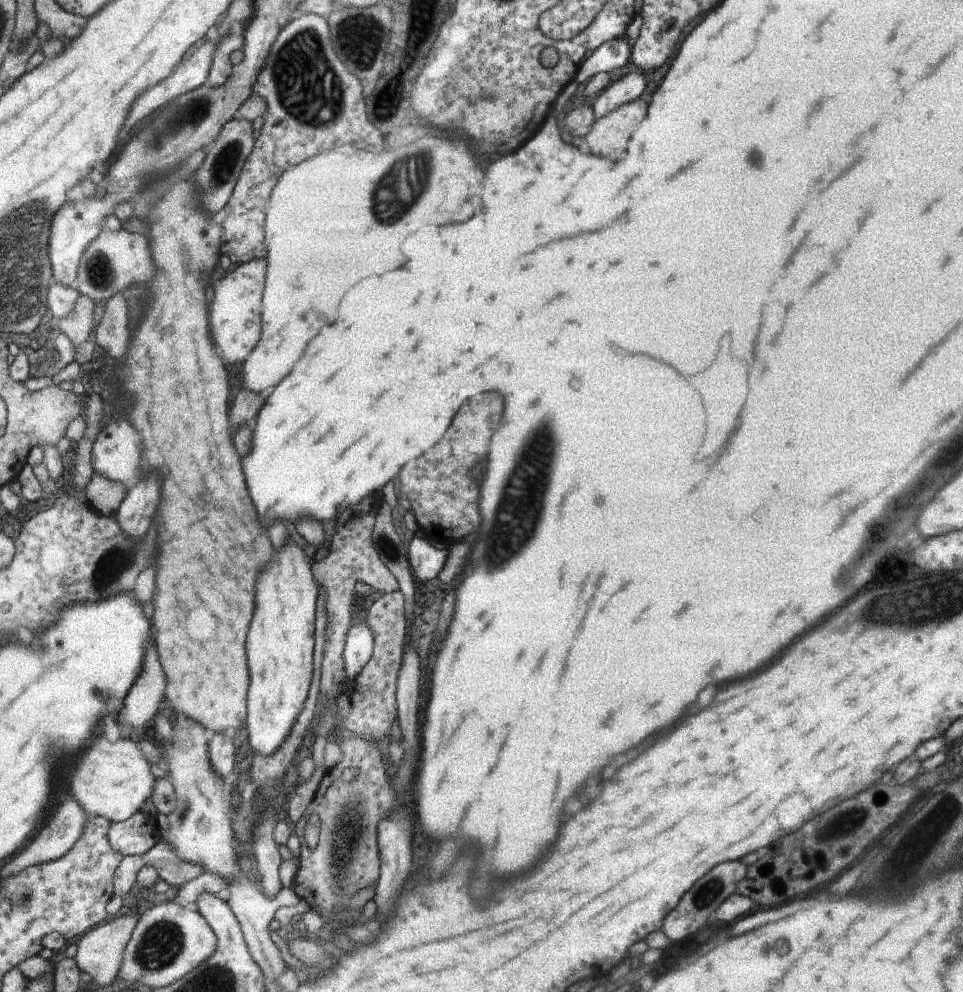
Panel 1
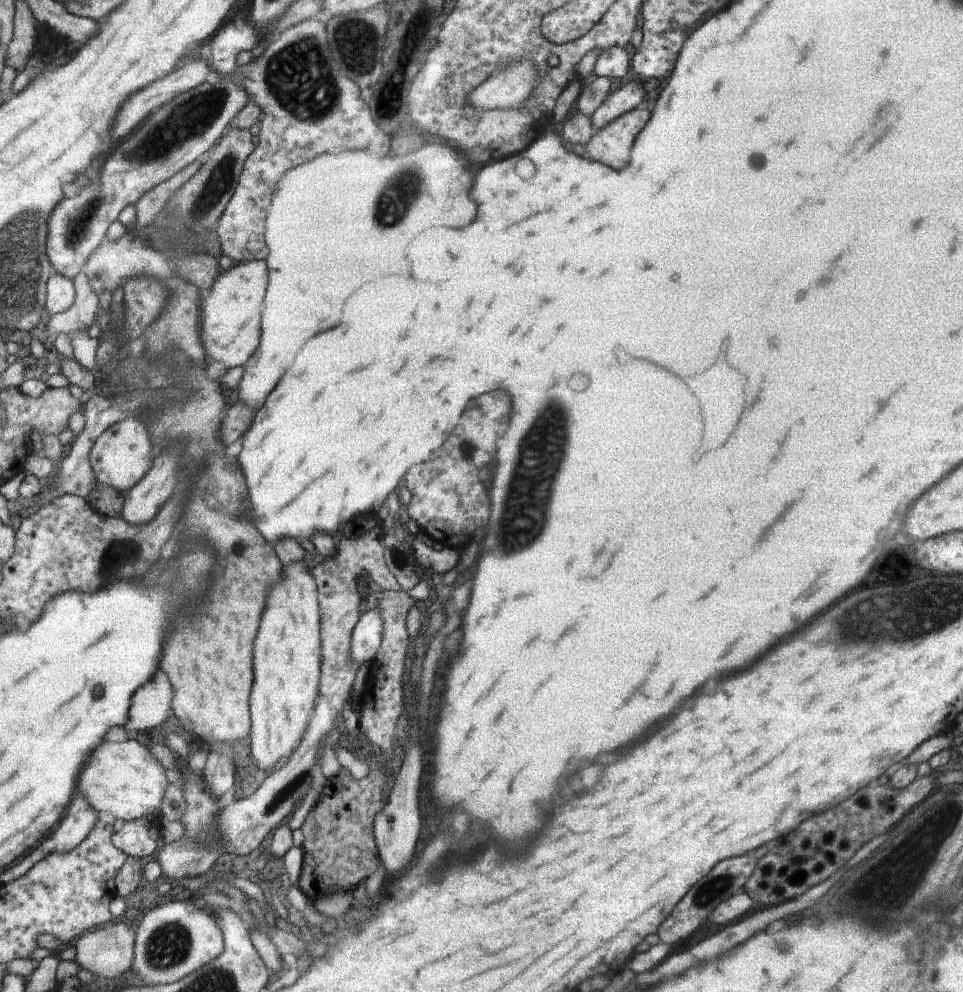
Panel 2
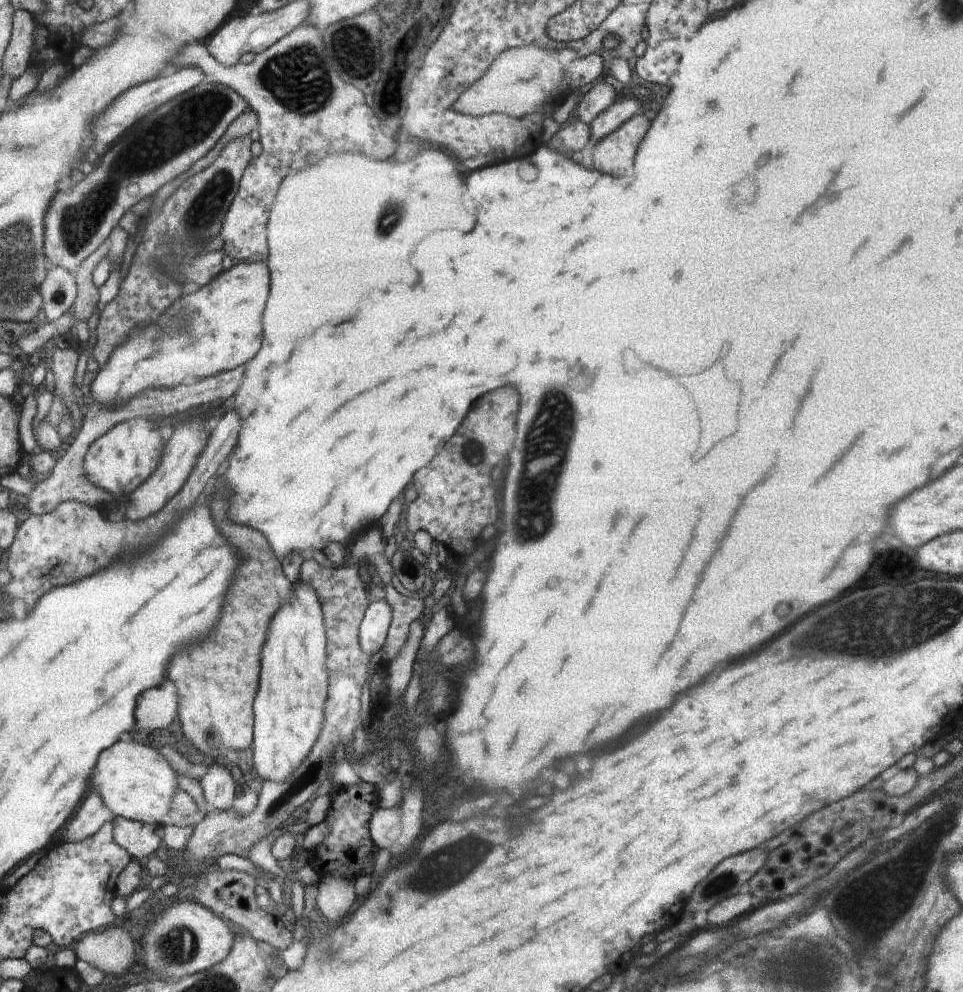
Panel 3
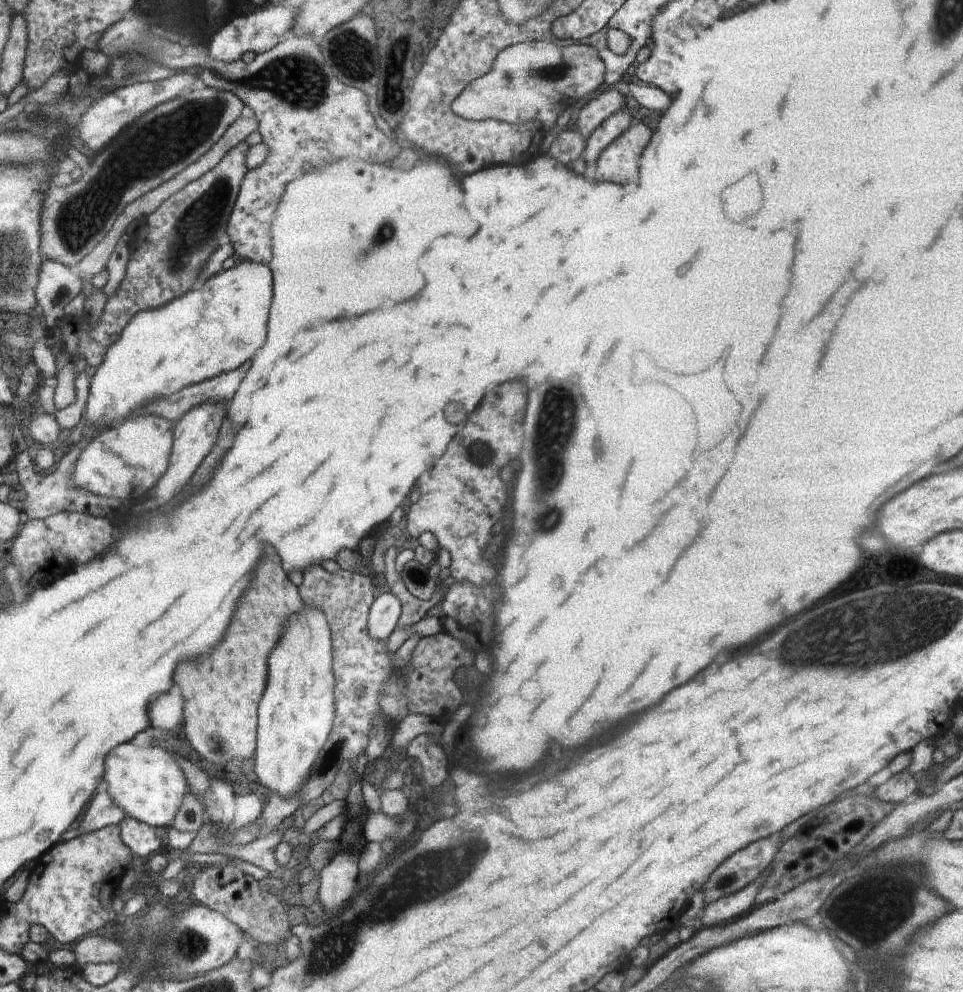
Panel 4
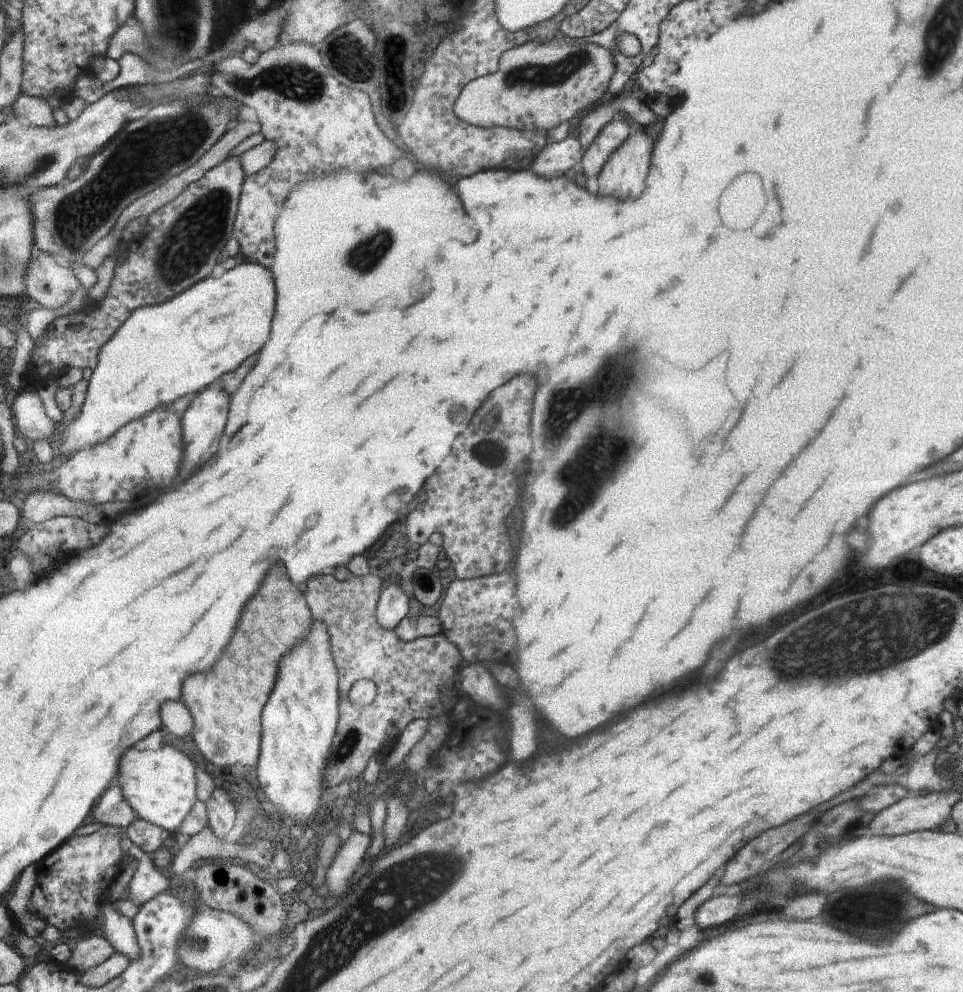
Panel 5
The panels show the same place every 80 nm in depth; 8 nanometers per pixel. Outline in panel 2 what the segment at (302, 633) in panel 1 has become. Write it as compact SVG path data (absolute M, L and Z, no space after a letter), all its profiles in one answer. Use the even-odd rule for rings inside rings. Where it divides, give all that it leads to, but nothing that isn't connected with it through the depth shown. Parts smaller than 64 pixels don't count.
M303 559L284 565L281 579L267 590L268 604L264 605L264 616L260 615L260 632L256 635L256 688L252 691L252 736L250 752L256 768L273 772L279 760L298 746L308 721L313 715L316 699L319 698L321 677L321 617L315 577Z

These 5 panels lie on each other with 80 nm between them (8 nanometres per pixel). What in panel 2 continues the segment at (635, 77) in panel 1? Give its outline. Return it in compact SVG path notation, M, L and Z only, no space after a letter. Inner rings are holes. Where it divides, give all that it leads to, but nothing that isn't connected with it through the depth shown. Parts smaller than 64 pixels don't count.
M640 81L615 84L607 99L592 113L591 121L595 129L600 130L625 112L642 104L644 94L644 86Z

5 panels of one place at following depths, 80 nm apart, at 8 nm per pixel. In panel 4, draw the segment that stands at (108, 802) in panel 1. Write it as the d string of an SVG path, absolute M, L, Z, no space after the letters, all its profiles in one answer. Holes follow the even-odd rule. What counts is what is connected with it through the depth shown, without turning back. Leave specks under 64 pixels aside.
M130 743L122 744L108 754L104 783L108 794L112 794L116 804L126 810L127 816L165 829L170 822L174 822L190 786L173 756L172 752L161 747L150 745L139 748Z

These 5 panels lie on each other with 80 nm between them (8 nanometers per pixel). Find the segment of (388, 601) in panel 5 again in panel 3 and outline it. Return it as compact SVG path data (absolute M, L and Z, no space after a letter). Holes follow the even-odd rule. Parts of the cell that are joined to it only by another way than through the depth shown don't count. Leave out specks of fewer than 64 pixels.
M386 599L372 602L359 626L360 650L366 654L380 652L385 643L392 618L392 609Z

